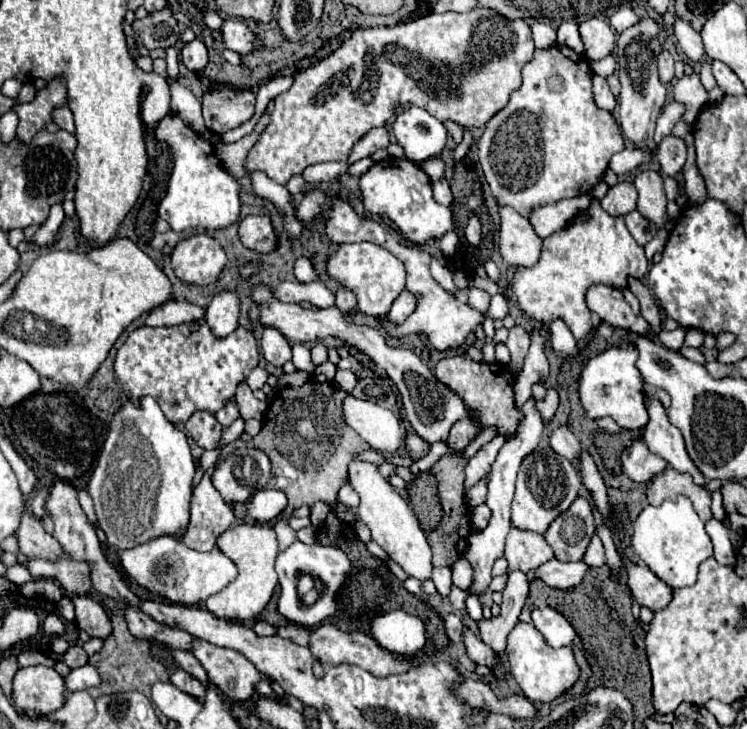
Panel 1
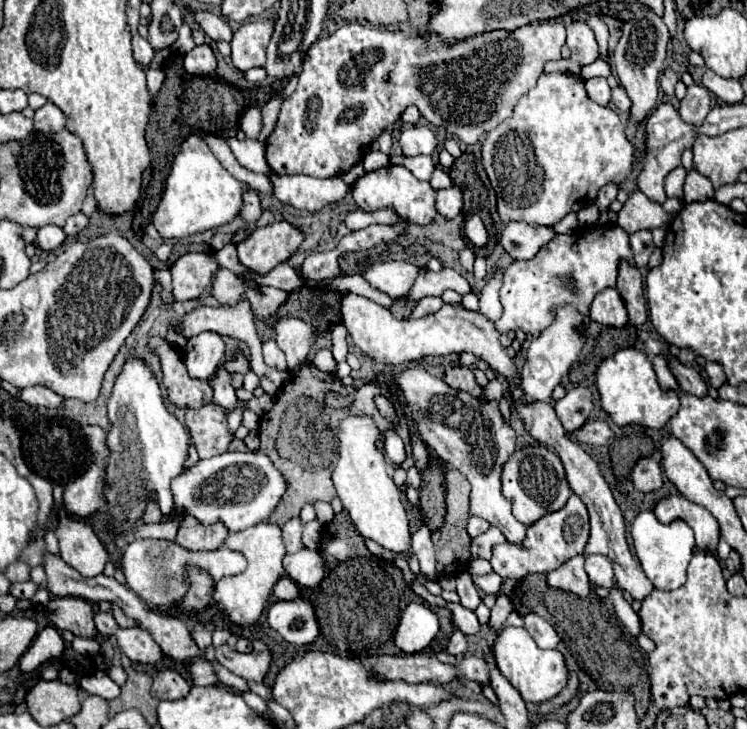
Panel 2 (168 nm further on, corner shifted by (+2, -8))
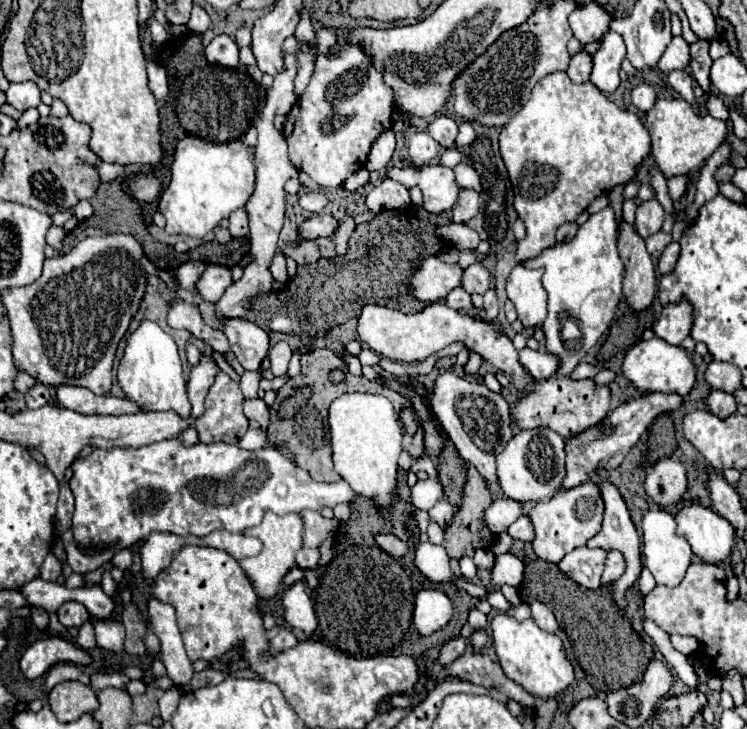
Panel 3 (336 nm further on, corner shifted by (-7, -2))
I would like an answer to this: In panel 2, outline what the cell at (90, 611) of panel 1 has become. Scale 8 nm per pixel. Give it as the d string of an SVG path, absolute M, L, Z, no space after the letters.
M55 598L47 606L51 622L59 630L69 630L81 638L95 638L95 608L83 598Z

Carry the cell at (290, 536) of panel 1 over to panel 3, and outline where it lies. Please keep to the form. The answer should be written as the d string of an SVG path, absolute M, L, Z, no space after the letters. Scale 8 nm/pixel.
M306 510L300 514L304 520L304 546L306 548L318 548L320 542L328 538L330 534L334 534L334 530L338 528L338 522L334 518L326 520L316 510Z

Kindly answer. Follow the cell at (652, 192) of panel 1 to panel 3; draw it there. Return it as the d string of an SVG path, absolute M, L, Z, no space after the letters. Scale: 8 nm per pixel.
M660 98L646 116L646 128L652 138L652 158L666 178L698 170L726 138L726 122L694 112L686 100Z

